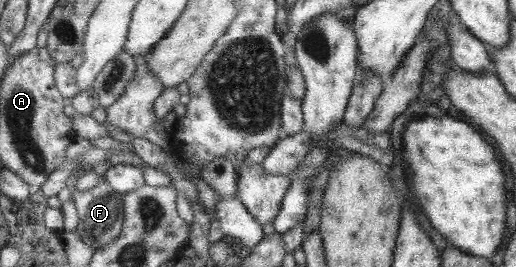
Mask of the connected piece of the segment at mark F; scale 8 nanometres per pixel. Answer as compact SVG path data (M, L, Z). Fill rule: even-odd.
M106 174L100 177L99 184L85 191L75 190L73 201L79 216L77 233L82 237L82 241L91 246L94 251L112 243L120 237L125 220L124 194L116 191L107 180Z

